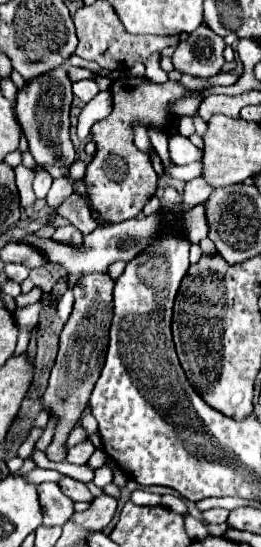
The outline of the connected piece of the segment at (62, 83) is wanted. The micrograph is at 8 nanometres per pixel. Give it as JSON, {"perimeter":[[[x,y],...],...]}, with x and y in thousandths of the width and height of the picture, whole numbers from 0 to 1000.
{"perimeter":[[[215,124],[207,132],[161,139],[161,146],[107,150],[107,157],[69,168],[61,183],[61,212],[107,252],[115,278],[138,300],[153,300],[176,314],[192,314],[192,322],[207,322],[207,327],[261,318],[268,300],[291,293],[291,278],[261,245],[268,238],[261,208],[276,179],[284,179],[276,150],[253,135],[253,124]]]}

